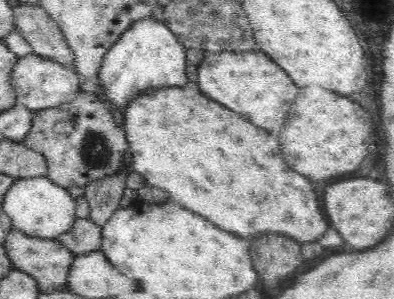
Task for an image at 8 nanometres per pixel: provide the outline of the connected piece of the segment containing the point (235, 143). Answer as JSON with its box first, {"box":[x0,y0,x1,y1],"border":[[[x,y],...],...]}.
{"box":[123,84,329,242],"border":[[[185,84],[175,88],[151,88],[135,96],[123,115],[123,129],[133,160],[126,172],[139,172],[147,184],[166,190],[169,200],[205,216],[221,230],[233,232],[241,238],[275,232],[291,236],[297,242],[315,242],[325,236],[329,224],[319,208],[319,200],[311,182],[287,168],[279,140],[275,136],[253,126],[239,114],[233,114],[233,110],[225,110],[222,104]]]}

